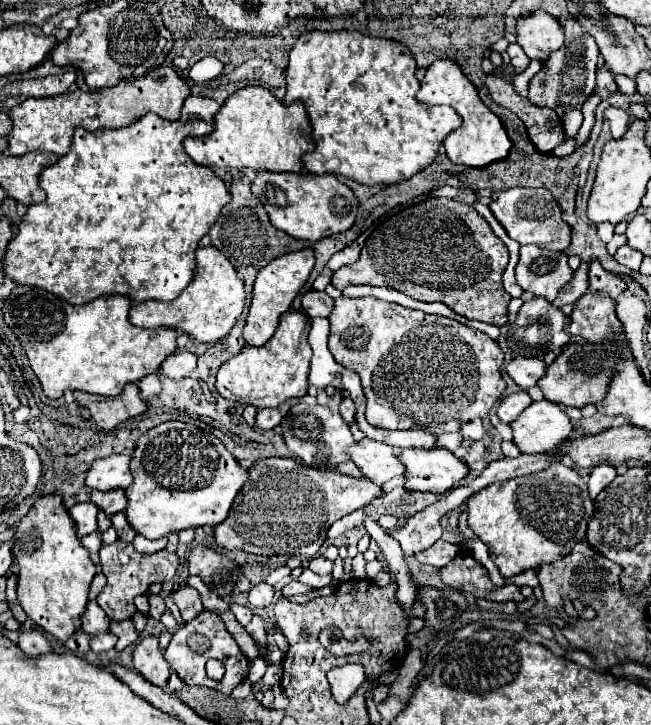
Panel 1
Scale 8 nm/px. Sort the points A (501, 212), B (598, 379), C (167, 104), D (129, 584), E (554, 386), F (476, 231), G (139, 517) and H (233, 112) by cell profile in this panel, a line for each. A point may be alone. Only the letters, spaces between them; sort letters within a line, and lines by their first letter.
A
B E
C
D
F
G
H

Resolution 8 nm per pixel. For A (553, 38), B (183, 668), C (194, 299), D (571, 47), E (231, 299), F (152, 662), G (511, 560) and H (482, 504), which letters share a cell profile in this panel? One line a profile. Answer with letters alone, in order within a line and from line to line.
A
B
C E
D
F
G H

